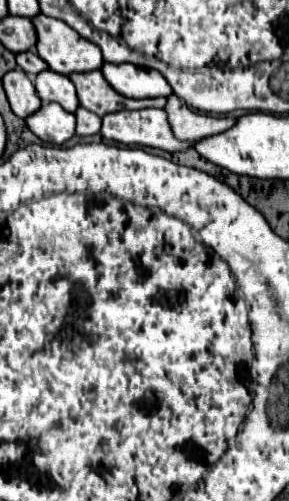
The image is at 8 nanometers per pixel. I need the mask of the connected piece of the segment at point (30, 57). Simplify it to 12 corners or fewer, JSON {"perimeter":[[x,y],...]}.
{"perimeter":[[34,50],[16,54],[16,62],[34,76],[48,68]]}

